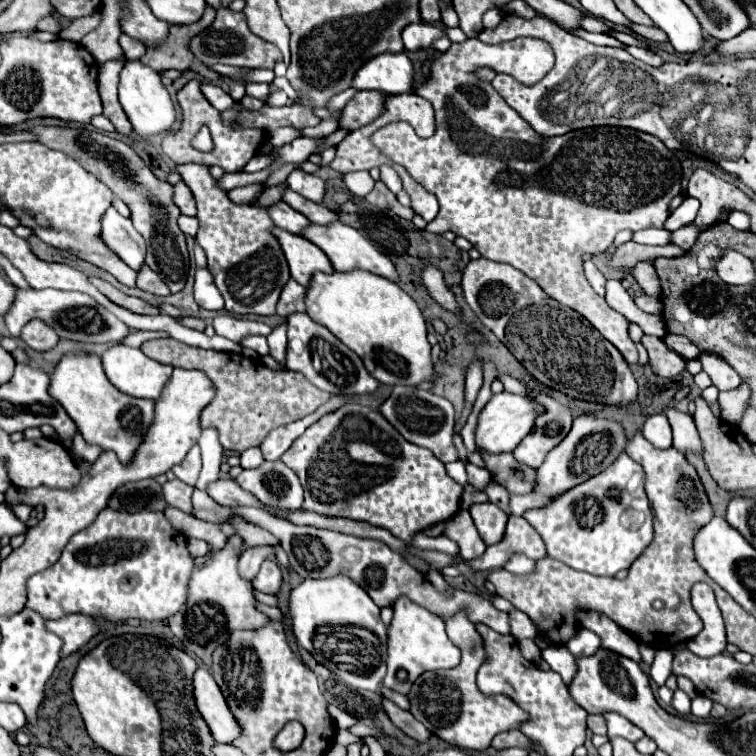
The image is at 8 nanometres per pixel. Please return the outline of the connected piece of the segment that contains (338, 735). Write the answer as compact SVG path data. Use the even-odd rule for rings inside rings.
M337 729L334 736L334 743L339 745L348 746L352 743L359 742L365 745L365 741L362 737L354 736L347 730Z

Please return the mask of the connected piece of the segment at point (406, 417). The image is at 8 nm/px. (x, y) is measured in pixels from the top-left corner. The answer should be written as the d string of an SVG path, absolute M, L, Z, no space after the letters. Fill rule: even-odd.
M394 387L392 395L380 405L380 413L384 413L386 421L410 443L430 449L440 461L456 461L458 451L452 443L454 435L454 407L448 399L438 397L430 391L422 391L416 387Z

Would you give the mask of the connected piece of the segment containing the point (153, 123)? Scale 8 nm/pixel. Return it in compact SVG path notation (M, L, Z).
M140 61L124 63L124 69L120 73L120 85L118 85L118 101L120 101L128 121L132 123L132 131L142 139L168 131L176 121L174 103L172 103L166 87L160 81L160 75L154 69L142 65Z

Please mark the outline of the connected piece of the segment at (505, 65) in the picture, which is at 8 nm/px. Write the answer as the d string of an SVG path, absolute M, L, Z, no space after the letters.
M520 37L520 39L514 39L514 41L506 41L506 43L498 43L498 45L486 45L482 43L480 39L466 39L464 43L452 43L452 47L442 53L442 57L438 57L432 65L432 75L426 79L426 83L420 83L416 87L416 93L424 99L430 99L434 111L436 111L436 133L428 139L422 139L414 133L412 125L406 123L406 121L396 121L396 123L390 123L390 125L384 125L380 127L374 135L372 135L372 143L386 155L390 157L394 163L398 165L404 165L408 169L408 173L420 181L430 193L436 195L438 203L440 203L440 211L436 215L434 221L430 221L426 225L428 231L432 233L444 233L444 231L452 231L456 235L462 235L464 239L468 239L472 243L474 249L480 251L482 257L490 259L490 261L502 261L502 263L510 263L512 267L520 269L522 273L526 273L530 279L534 279L548 295L552 295L558 303L578 311L582 317L586 317L622 355L628 363L636 363L638 361L638 351L636 351L636 343L630 339L628 335L628 327L626 327L626 317L620 315L618 311L614 311L612 307L608 307L606 299L600 297L588 283L586 275L583 271L583 255L588 253L594 253L594 251L606 251L610 247L610 241L614 239L614 235L618 231L640 231L640 229L646 229L646 227L658 227L662 229L668 215L670 215L670 201L680 193L680 181L682 181L682 165L680 165L680 159L662 143L658 141L654 135L648 135L648 133L642 133L642 131L634 131L634 129L626 129L626 127L590 127L590 129L580 129L580 131L570 131L570 133L564 133L564 135L558 135L558 137L542 137L538 135L494 89L490 83L484 83L480 79L474 77L474 69L476 67L490 67L498 73L508 73L508 75L514 75L516 73L516 61L518 61L518 75L538 75L538 79L544 77L544 73L548 69L552 69L554 65L554 53L552 53L552 47L542 41L542 39L536 39L536 37Z

